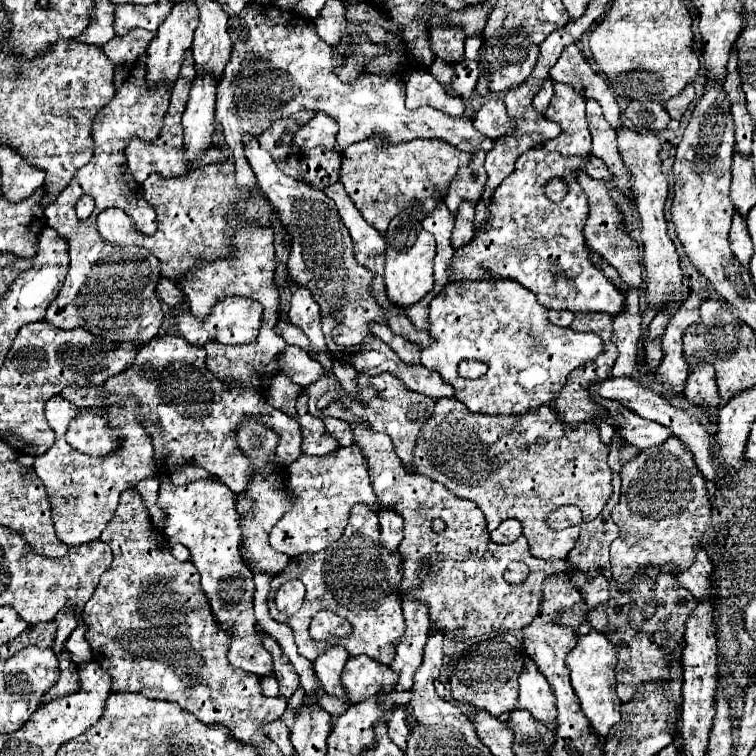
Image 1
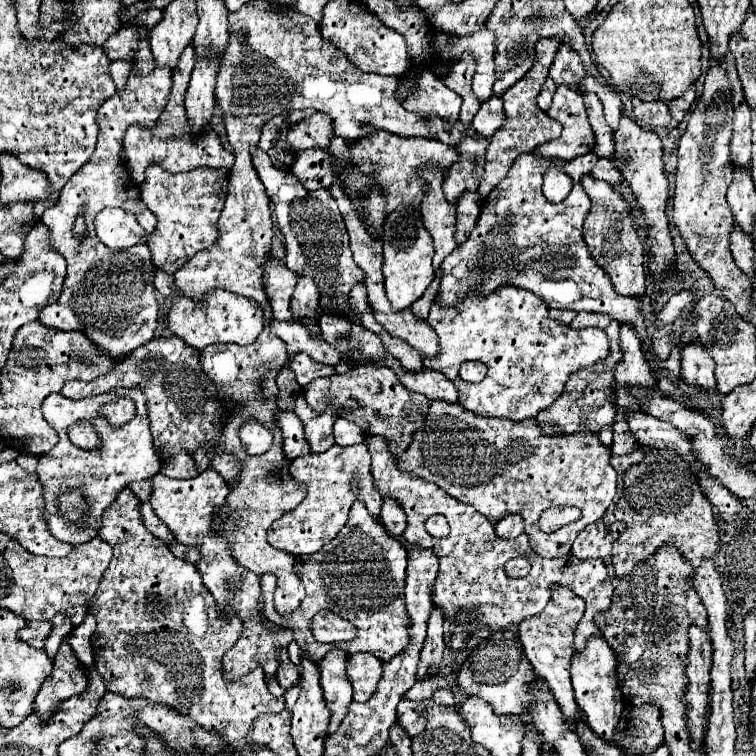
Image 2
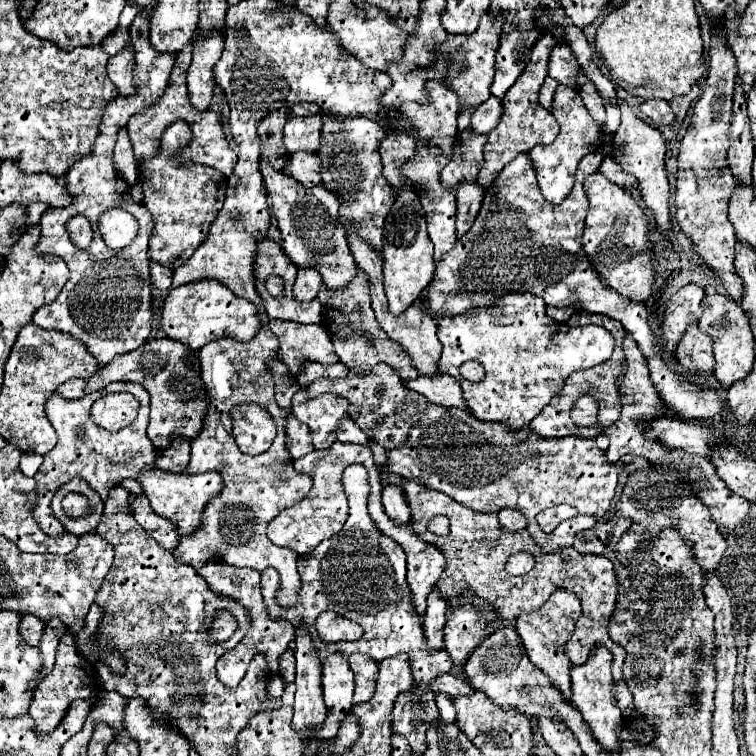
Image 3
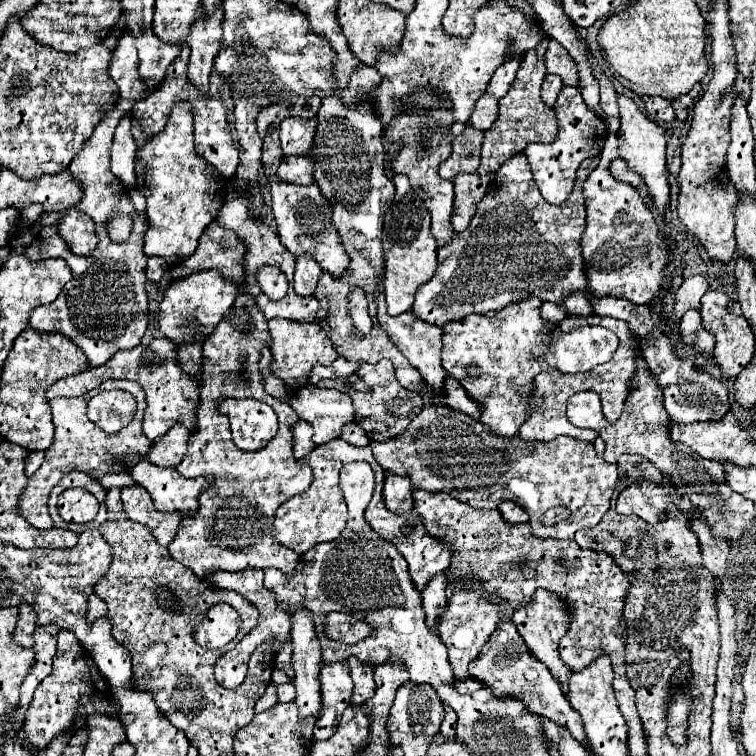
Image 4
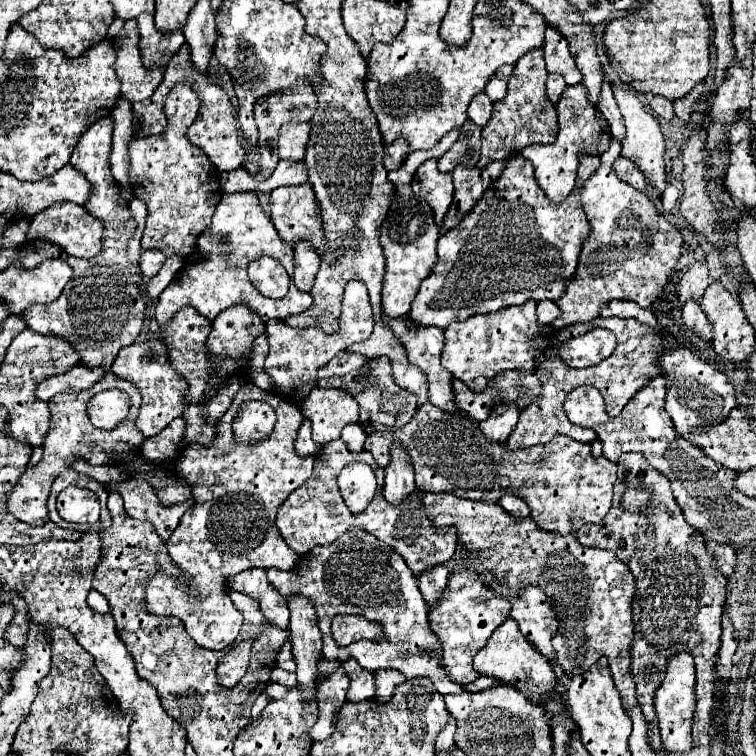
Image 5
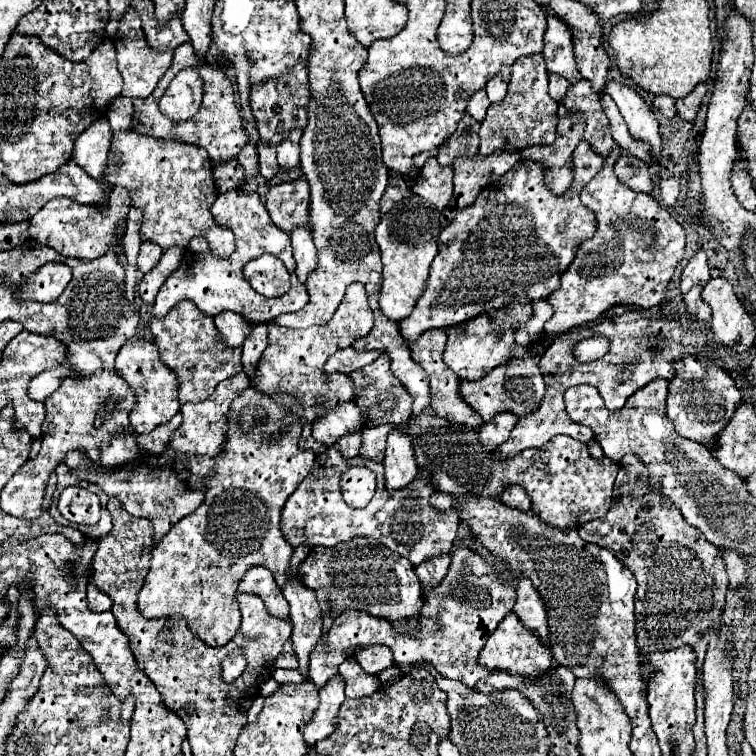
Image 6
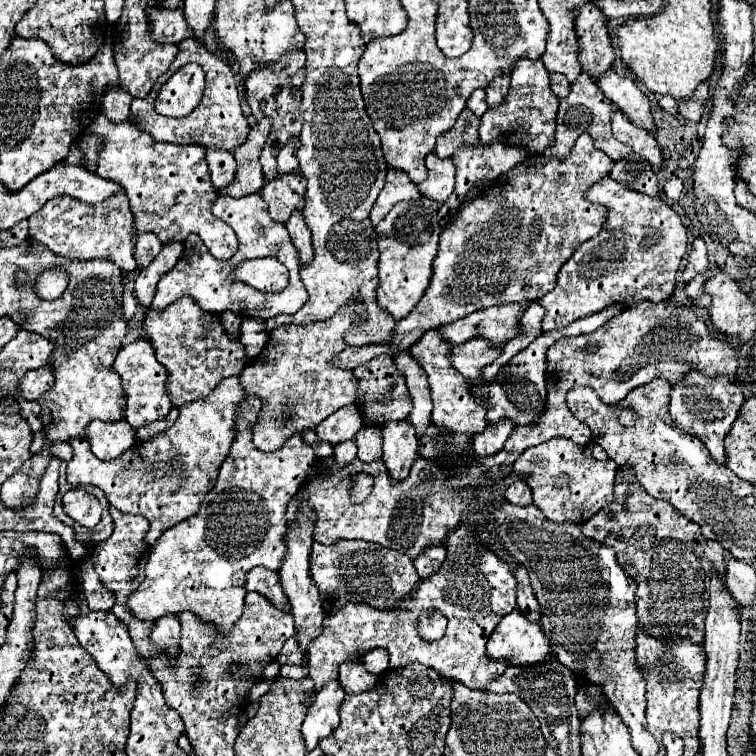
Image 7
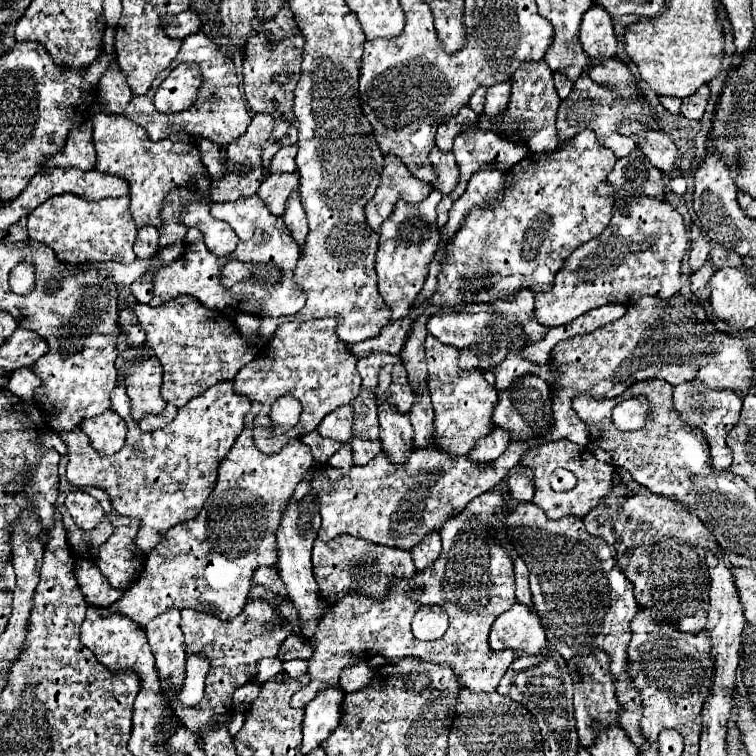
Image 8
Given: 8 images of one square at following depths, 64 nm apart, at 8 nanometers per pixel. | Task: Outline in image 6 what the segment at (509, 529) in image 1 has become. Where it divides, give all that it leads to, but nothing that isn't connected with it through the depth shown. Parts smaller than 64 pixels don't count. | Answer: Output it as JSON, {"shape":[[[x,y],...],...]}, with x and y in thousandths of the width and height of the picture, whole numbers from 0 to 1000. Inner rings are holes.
{"shape":[[[685,640],[669,646],[669,648],[664,651],[661,661],[664,661],[667,667],[672,667],[675,672],[685,672],[685,675],[701,675],[701,669],[704,669],[701,656],[698,656],[698,653],[693,651],[693,646],[685,643]]]}

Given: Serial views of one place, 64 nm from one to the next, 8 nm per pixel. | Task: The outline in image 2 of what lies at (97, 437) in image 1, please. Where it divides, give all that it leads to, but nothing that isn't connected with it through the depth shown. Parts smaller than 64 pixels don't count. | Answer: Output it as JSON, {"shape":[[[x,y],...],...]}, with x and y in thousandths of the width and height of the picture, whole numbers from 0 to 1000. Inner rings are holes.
{"shape":[[[114,558],[98,561],[98,563],[93,566],[93,582],[95,582],[101,590],[106,590],[106,593],[116,593],[116,595],[124,593],[124,590],[130,587],[124,566],[122,566],[119,561],[114,561]]]}

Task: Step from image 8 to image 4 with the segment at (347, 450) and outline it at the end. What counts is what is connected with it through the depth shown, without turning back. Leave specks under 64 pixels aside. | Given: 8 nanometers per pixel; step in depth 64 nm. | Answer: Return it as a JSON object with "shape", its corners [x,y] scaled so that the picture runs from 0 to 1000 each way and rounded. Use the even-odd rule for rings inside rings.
{"shape":[[[471,558],[460,561],[460,563],[452,569],[452,577],[450,577],[450,579],[458,582],[460,587],[466,587],[466,590],[474,590],[474,593],[481,593],[481,590],[489,585],[487,574],[484,574]]]}

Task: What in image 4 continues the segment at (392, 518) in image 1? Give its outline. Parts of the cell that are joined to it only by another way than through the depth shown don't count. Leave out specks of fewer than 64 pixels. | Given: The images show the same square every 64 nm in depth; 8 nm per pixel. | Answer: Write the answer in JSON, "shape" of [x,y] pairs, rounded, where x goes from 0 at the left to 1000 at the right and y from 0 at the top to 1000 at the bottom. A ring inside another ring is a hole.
{"shape":[[[511,624],[511,638],[508,638],[508,664],[511,672],[521,680],[534,680],[540,672],[545,672],[548,659],[545,659],[545,635],[540,627],[521,627]]]}

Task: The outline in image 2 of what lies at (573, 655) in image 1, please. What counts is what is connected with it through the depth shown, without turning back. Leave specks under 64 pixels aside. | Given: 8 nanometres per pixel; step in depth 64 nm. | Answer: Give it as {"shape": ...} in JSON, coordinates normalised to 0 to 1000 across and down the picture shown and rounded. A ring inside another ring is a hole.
{"shape":[[[783,844],[778,847],[772,862],[759,865],[757,870],[757,907],[759,907],[759,923],[765,937],[770,939],[775,958],[802,981],[810,981],[812,966],[820,955],[825,926],[823,915],[817,910],[817,897],[815,897],[815,870],[810,857],[802,852],[796,844]]]}

